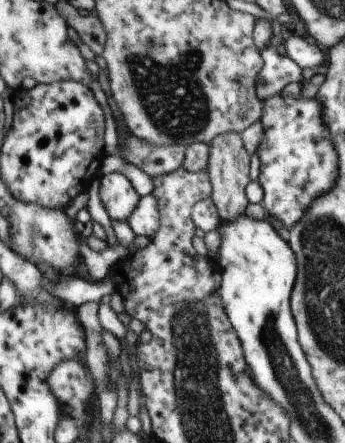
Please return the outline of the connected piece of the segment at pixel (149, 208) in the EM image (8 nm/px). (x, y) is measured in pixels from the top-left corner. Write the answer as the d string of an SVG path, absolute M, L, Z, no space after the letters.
M149 194L142 197L139 207L129 217L128 225L132 231L141 237L153 237L161 227L161 211L155 195Z

